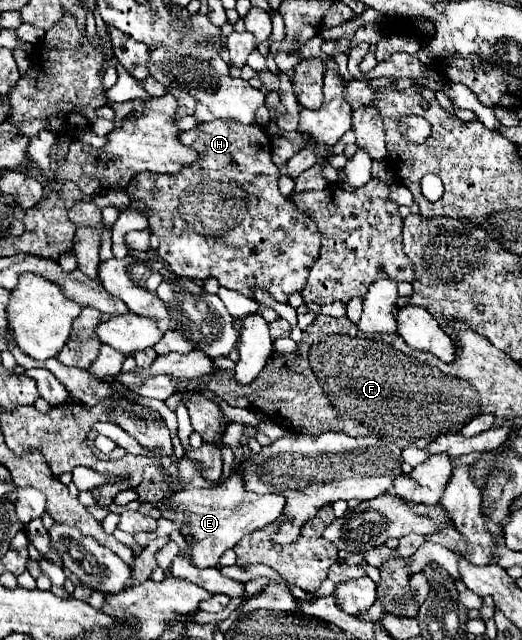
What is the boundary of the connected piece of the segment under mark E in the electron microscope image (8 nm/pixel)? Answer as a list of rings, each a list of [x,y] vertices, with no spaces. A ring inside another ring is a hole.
[[[231,472],[223,484],[205,488],[205,490],[175,490],[169,498],[169,506],[163,506],[163,500],[153,500],[153,506],[161,512],[163,518],[183,524],[189,522],[189,560],[197,568],[217,566],[225,550],[233,548],[243,536],[265,528],[281,516],[285,498],[279,494],[251,494],[245,490],[241,474]]]

